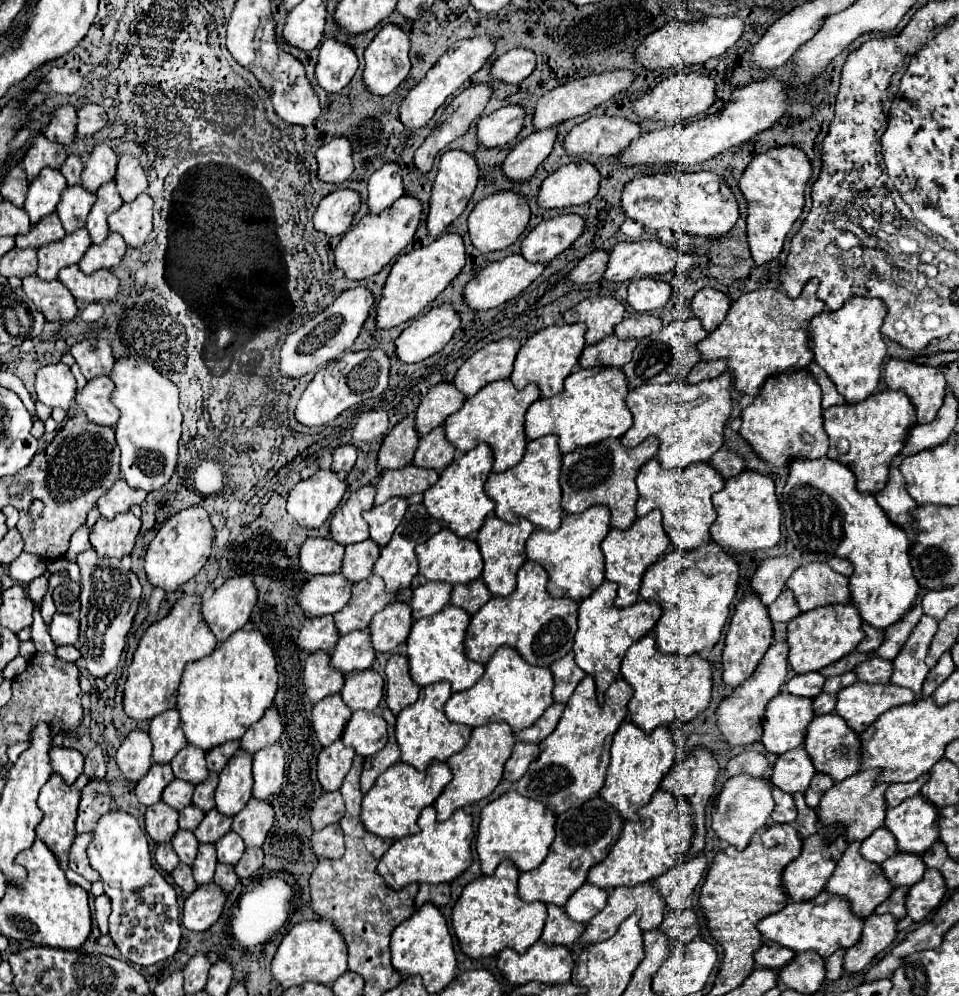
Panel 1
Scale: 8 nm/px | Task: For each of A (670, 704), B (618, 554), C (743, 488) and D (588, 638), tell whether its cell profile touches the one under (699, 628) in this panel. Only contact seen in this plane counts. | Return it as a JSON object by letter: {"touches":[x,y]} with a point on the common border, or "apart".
{"A":{"touches":[670,654]},"B":{"touches":[647,569]},"C":{"touches":[719,545]},"D":{"touches":[657,604]}}

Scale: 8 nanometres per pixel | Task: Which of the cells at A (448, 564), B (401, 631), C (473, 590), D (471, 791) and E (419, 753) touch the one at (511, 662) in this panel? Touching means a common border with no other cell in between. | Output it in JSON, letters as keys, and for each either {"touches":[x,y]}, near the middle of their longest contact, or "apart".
{"A":"apart","B":"apart","C":"apart","D":{"touches":[497,722]},"E":{"touches":[451,720]}}

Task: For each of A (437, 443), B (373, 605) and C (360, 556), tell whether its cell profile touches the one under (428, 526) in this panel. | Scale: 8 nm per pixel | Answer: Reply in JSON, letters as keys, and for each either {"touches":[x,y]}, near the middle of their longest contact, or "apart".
{"A":"apart","B":{"touches":[384,584]},"C":{"touches":[375,561]}}

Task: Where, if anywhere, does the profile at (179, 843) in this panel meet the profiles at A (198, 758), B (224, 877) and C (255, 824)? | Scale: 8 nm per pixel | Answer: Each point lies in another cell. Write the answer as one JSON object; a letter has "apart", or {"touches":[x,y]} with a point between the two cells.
{"A":"apart","B":"apart","C":"apart"}

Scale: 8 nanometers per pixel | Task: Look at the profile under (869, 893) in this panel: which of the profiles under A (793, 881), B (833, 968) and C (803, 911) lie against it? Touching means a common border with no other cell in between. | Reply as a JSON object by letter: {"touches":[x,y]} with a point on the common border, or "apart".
{"A":{"touches":[835,866]},"B":"apart","C":{"touches":[845,900]}}

